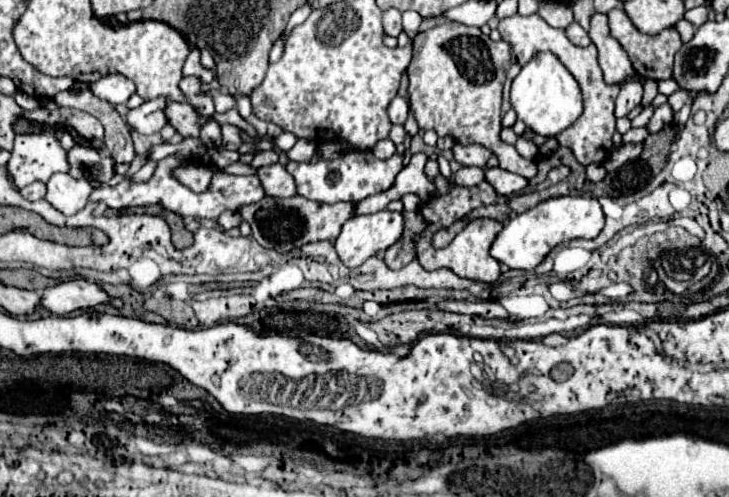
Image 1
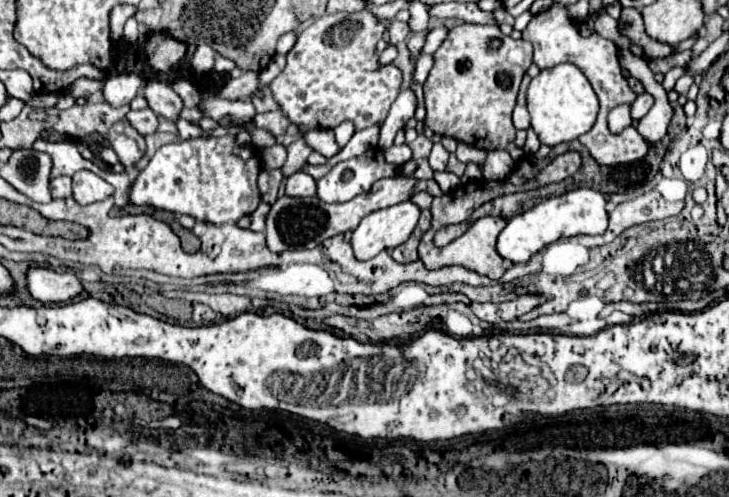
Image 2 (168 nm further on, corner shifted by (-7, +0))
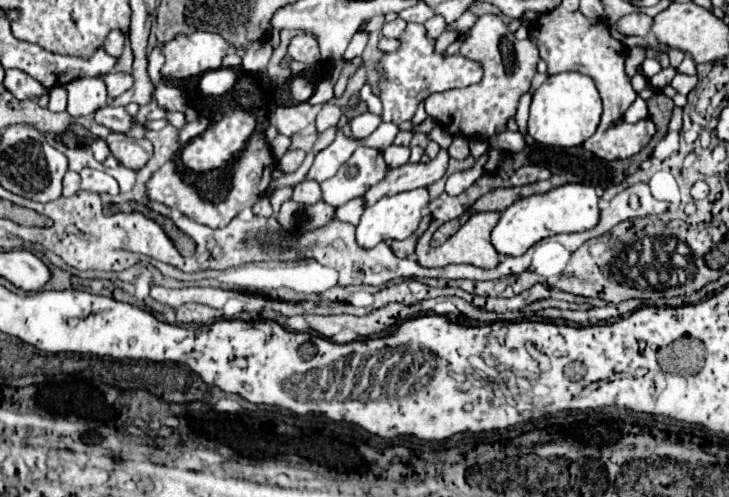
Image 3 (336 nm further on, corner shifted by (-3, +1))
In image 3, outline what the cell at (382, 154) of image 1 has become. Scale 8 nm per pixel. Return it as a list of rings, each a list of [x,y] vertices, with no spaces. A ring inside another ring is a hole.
[[[392,144],[392,146],[386,148],[386,164],[390,168],[398,168],[398,166],[406,164],[408,158],[410,158],[410,148],[408,146],[396,146],[396,144]]]

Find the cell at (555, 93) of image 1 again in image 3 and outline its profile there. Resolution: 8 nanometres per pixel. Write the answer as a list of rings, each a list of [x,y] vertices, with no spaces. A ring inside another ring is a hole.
[[[560,72],[548,76],[546,82],[534,92],[530,104],[528,132],[536,142],[544,146],[562,146],[562,148],[580,146],[596,132],[600,114],[602,114],[602,102],[592,78],[580,72]]]

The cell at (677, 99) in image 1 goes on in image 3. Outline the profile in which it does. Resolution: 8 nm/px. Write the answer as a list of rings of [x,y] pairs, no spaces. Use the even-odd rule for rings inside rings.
[[[676,74],[674,80],[672,80],[672,88],[678,92],[678,94],[684,94],[688,96],[688,92],[696,86],[698,78],[696,76],[684,76],[684,74]]]

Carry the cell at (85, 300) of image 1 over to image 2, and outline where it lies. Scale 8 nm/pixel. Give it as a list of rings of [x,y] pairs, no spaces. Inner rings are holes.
[[[28,267],[26,289],[40,303],[64,303],[82,291],[80,279],[72,271],[52,271],[46,267]]]

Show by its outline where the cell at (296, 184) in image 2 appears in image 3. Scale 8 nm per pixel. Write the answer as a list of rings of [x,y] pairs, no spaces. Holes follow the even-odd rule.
[[[304,180],[300,184],[294,186],[294,194],[292,194],[294,202],[302,202],[302,204],[314,204],[320,200],[320,184],[314,180]]]

